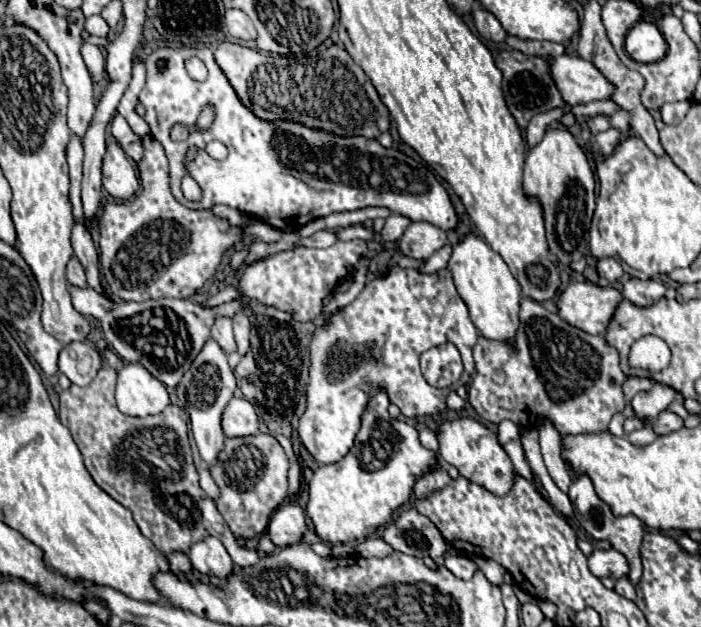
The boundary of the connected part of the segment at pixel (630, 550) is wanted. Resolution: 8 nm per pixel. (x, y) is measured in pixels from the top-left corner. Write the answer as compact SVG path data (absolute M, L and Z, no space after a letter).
M579 474L573 478L571 486L569 486L569 492L567 492L571 504L573 504L573 510L575 510L575 518L579 520L581 528L585 528L585 532L589 536L593 536L595 540L607 540L613 544L613 548L617 552L621 552L625 558L627 558L627 564L629 564L629 578L633 580L633 584L637 584L639 576L641 576L641 560L639 560L639 548L641 548L641 540L643 540L643 534L645 534L645 524L637 518L637 516L615 516L611 512L611 508L595 494L595 488L593 488L593 482L589 476L585 474Z

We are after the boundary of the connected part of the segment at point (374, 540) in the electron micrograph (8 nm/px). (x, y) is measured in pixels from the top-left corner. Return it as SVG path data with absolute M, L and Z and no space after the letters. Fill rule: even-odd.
M369 536L357 544L357 552L363 558L385 558L393 552L393 548L381 536Z

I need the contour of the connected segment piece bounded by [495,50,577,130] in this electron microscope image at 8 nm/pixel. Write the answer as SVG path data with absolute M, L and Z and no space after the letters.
M511 50L511 52L499 52L497 60L495 60L497 68L503 72L503 96L505 96L505 102L507 102L507 108L509 112L513 114L517 126L521 130L527 128L529 120L535 116L535 114L541 114L541 112L549 112L553 108L563 108L565 114L561 116L561 124L565 128L571 128L577 124L577 118L575 114L571 112L571 106L565 104L565 100L561 98L553 78L551 78L551 70L549 70L549 60L543 60L541 56L525 56L523 52L519 50Z

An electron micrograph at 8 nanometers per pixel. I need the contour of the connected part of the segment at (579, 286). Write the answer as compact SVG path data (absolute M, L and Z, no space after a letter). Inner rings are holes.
M573 282L569 284L565 290L561 290L557 294L555 306L557 306L557 314L571 326L585 330L589 334L603 334L607 330L607 324L615 312L615 304L619 304L621 300L621 292L615 288L601 288L597 284L591 282Z

